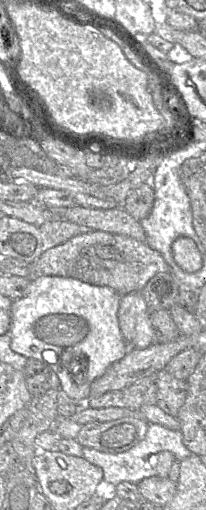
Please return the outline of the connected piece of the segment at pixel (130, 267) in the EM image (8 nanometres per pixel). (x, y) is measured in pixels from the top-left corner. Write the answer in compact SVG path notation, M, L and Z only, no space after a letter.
M96 230L86 231L45 251L30 264L30 276L26 278L31 282L31 279L44 275L70 277L92 285L107 286L125 295L141 292L152 277L169 271L170 267L163 256L146 242Z

